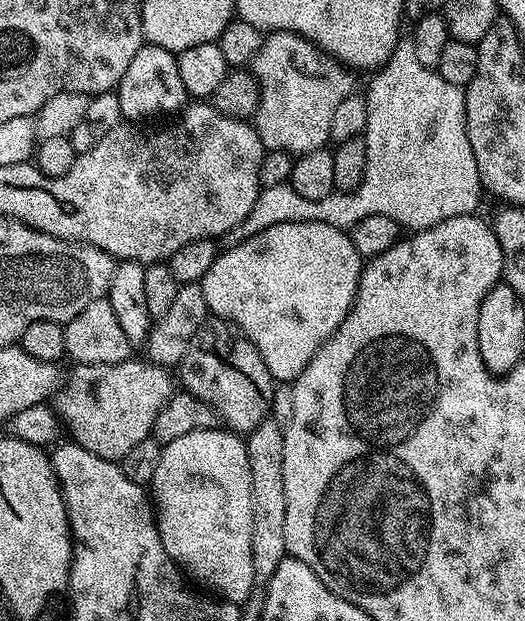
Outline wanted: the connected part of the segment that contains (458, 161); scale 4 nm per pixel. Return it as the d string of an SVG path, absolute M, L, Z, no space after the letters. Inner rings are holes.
M410 38L398 41L384 67L373 76L376 77L366 89L368 113L362 137L366 146L366 166L358 187L352 192L342 192L327 200L302 198L302 194L294 191L287 182L261 188L250 214L246 214L246 218L242 218L242 222L238 222L234 230L226 230L226 234L219 236L218 244L221 249L238 246L246 242L246 238L282 222L317 220L332 228L350 230L358 222L362 222L366 214L386 214L386 218L394 218L401 229L419 230L438 226L438 222L446 222L446 218L473 215L479 209L476 207L480 204L482 189L478 178L478 162L474 162L474 150L470 150L470 138L466 134L464 89L450 86L450 82L437 74L435 68L422 66L422 62L418 62L418 54L414 54L414 42Z

